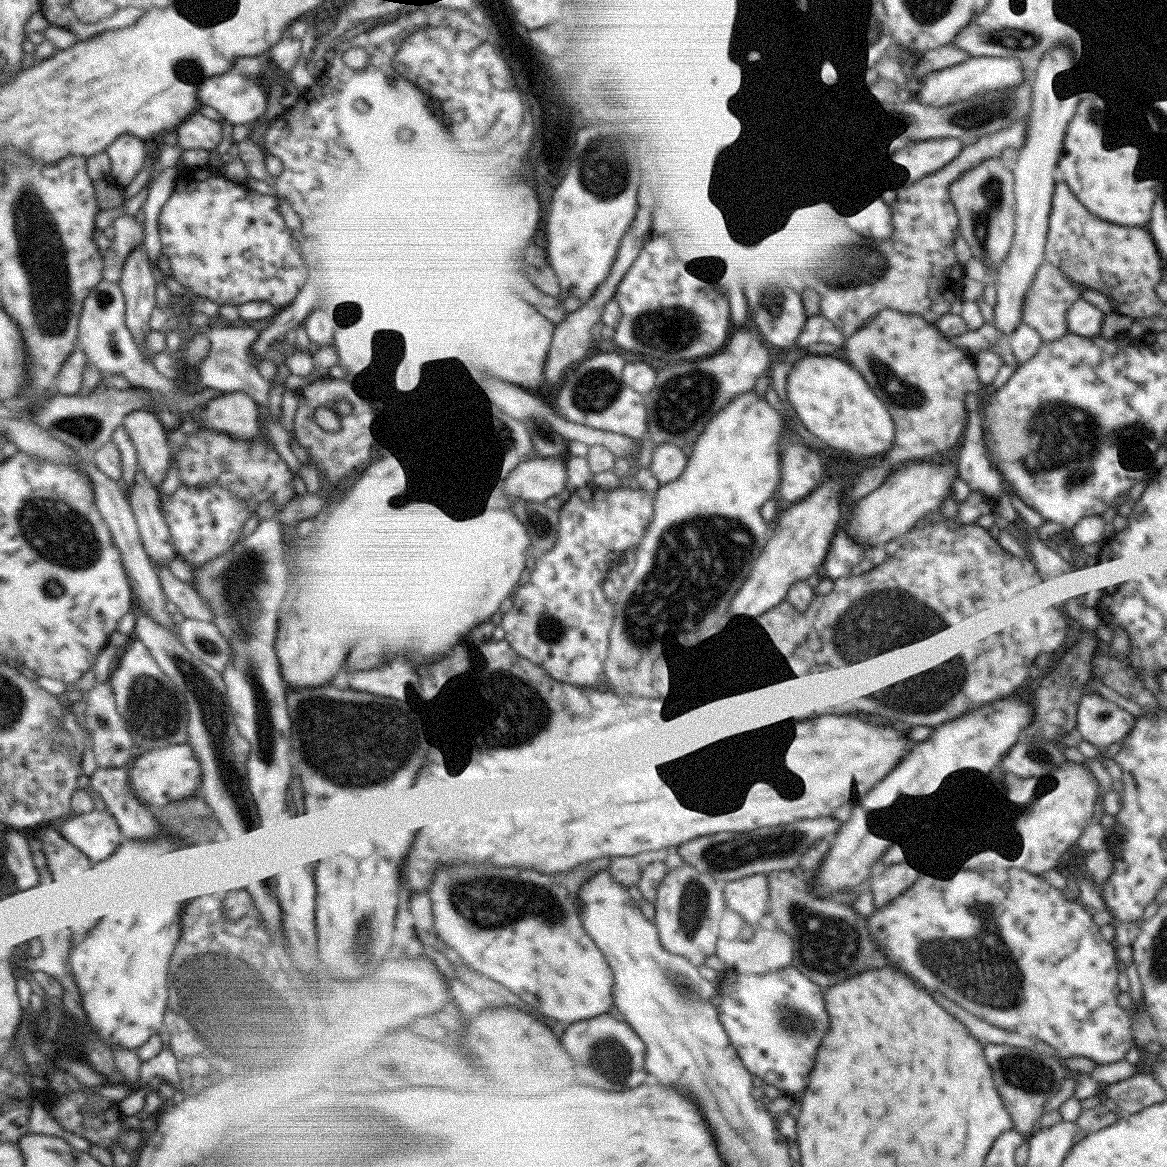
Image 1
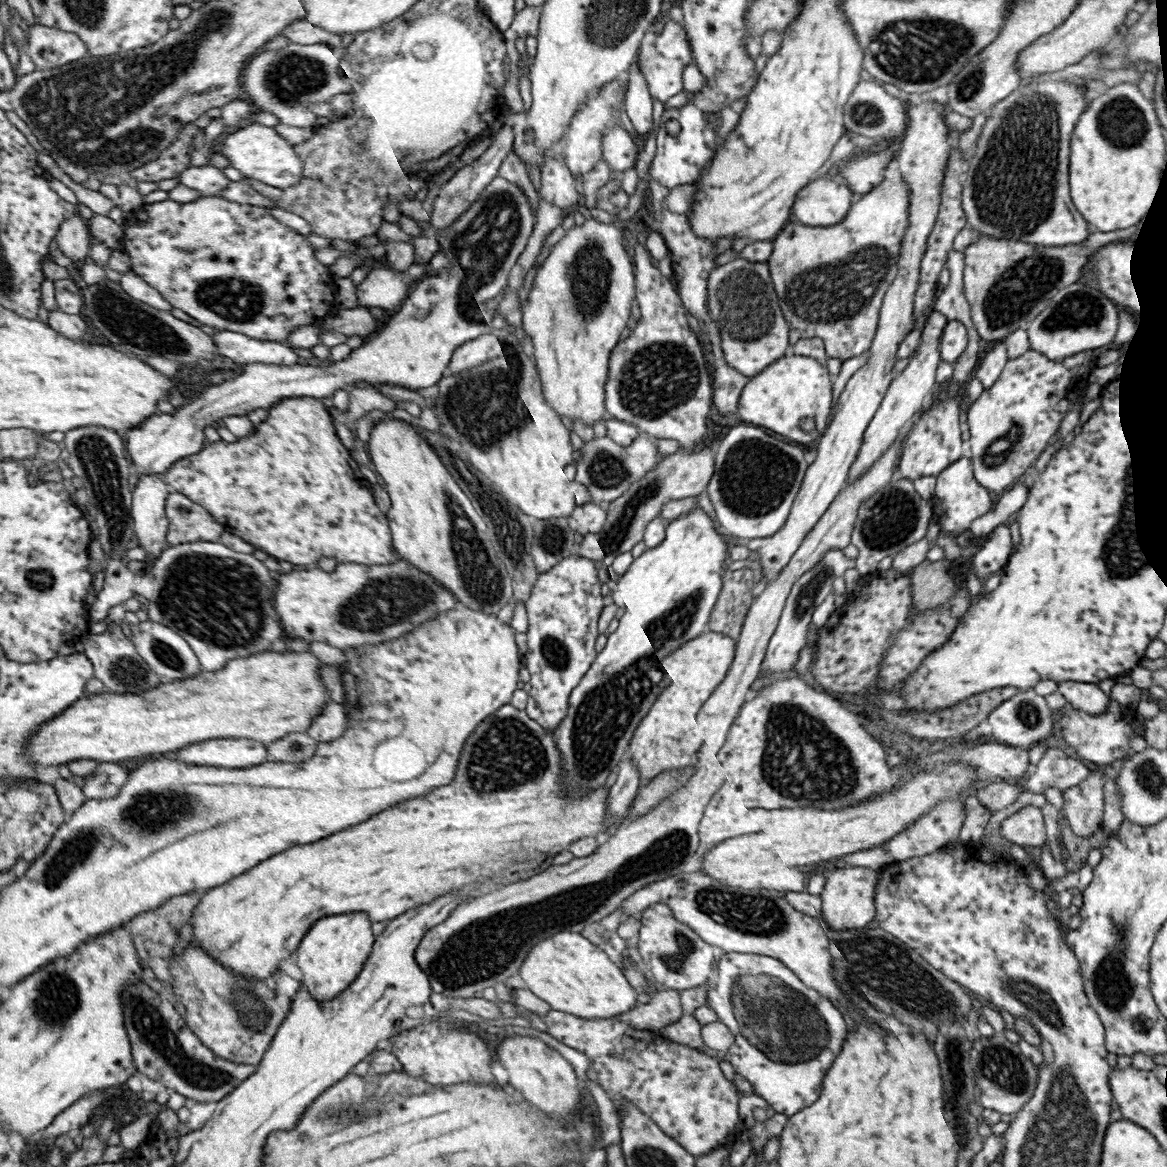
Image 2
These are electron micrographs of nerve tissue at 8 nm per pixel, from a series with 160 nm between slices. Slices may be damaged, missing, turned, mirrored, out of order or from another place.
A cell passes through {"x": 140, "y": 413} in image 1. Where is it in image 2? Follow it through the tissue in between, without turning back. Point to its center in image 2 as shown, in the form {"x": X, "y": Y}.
{"x": 150, "y": 515}

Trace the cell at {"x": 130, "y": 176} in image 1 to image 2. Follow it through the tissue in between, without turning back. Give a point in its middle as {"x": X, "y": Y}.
{"x": 76, "y": 240}

